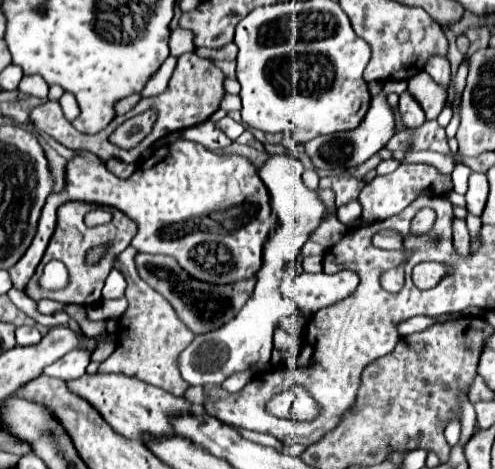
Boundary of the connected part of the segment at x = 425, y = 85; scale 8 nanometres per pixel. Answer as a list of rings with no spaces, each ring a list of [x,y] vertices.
[[[420,72],[408,80],[408,90],[422,106],[426,120],[438,118],[438,114],[442,112],[442,108],[446,104],[446,98],[448,98],[448,92],[444,86],[436,84],[426,72]]]

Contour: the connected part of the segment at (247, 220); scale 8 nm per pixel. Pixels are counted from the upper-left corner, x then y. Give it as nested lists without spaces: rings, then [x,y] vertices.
[[[184,140],[156,148],[128,180],[120,180],[110,174],[102,158],[88,154],[86,150],[74,150],[74,158],[66,162],[66,188],[50,194],[38,224],[54,226],[56,208],[70,200],[96,202],[126,212],[138,224],[138,234],[132,240],[132,246],[138,252],[172,256],[180,262],[182,270],[192,274],[192,278],[200,278],[200,282],[238,282],[240,278],[254,278],[262,266],[264,242],[276,226],[268,190],[260,180],[256,166],[252,166],[244,156],[212,154],[198,142]]]

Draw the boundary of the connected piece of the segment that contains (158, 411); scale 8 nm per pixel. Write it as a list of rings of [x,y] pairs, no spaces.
[[[84,374],[78,380],[66,380],[68,390],[72,390],[74,394],[78,394],[80,398],[84,398],[86,402],[90,402],[104,418],[106,422],[112,426],[112,430],[116,430],[118,434],[126,436],[126,438],[134,438],[138,440],[140,434],[150,432],[156,436],[170,436],[174,434],[170,418],[174,414],[182,414],[182,412],[190,412],[190,414],[204,414],[204,408],[200,404],[190,404],[184,398],[176,398],[156,386],[144,384],[136,378],[128,378],[124,374]]]

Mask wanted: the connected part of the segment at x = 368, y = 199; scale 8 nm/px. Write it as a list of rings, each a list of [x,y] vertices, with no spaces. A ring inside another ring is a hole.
[[[410,164],[410,166],[400,166],[398,170],[394,170],[392,174],[386,176],[376,176],[372,182],[368,182],[358,200],[362,204],[362,218],[368,222],[378,222],[378,220],[386,220],[398,212],[402,212],[410,202],[414,202],[420,194],[426,196],[442,196],[446,192],[452,190],[452,180],[444,174],[440,174],[434,166],[428,164]]]

